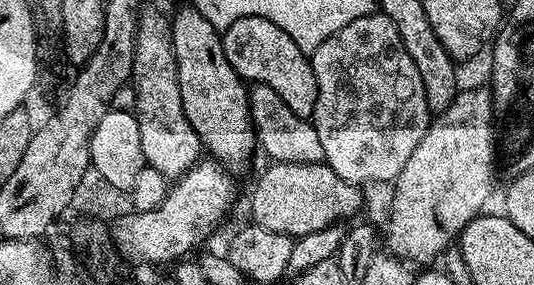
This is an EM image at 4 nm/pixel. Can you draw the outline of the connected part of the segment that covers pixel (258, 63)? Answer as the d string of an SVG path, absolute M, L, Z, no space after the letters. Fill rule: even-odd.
M259 16L236 18L236 22L232 22L232 26L224 29L221 37L224 54L228 58L232 70L236 70L236 74L241 76L243 81L272 86L272 90L276 90L276 94L280 94L280 98L284 98L284 102L288 102L292 114L305 120L313 117L316 110L318 87L316 86L316 74L310 65L310 56L302 52L300 46L296 46L296 42L292 42L292 38L288 38L288 34L284 34L284 30L280 30L280 26L276 26L276 22L268 22L268 18Z

